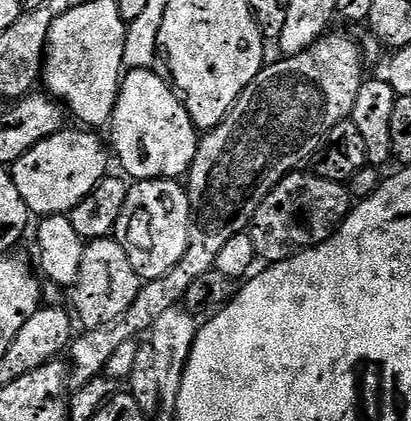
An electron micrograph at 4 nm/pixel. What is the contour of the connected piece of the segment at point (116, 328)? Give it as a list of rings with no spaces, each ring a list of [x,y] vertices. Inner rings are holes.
[[[324,35],[300,54],[281,56],[280,61],[265,64],[264,68],[242,91],[242,95],[234,103],[234,107],[218,123],[218,127],[207,130],[199,138],[194,163],[186,174],[188,202],[192,208],[190,215],[190,235],[186,255],[162,275],[162,279],[143,282],[140,286],[138,299],[130,303],[126,315],[122,315],[114,323],[106,323],[97,329],[84,329],[73,336],[71,345],[66,350],[70,362],[68,374],[69,390],[86,387],[90,379],[104,373],[106,363],[110,363],[110,354],[121,343],[139,338],[139,333],[147,334],[167,310],[179,306],[183,302],[186,291],[190,291],[194,279],[202,279],[216,267],[218,254],[222,246],[236,233],[245,232],[252,224],[252,217],[258,211],[262,199],[270,195],[270,191],[287,173],[299,170],[300,165],[309,160],[318,146],[324,142],[328,134],[339,121],[351,118],[354,99],[358,99],[358,87],[365,76],[362,64],[362,49],[348,37],[330,37]]]

